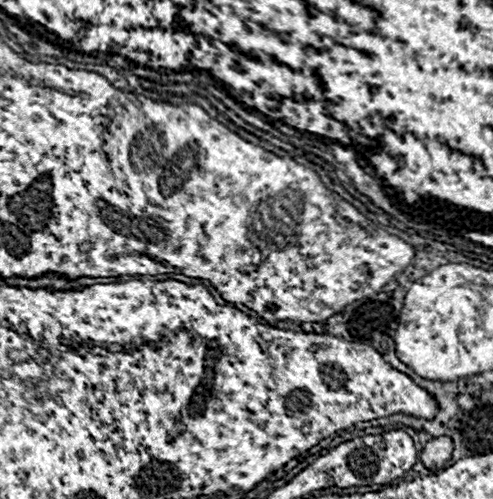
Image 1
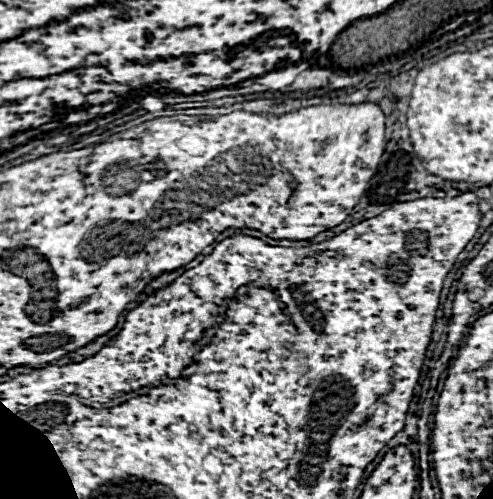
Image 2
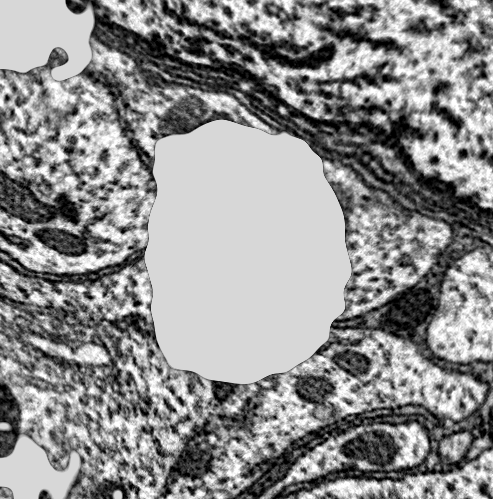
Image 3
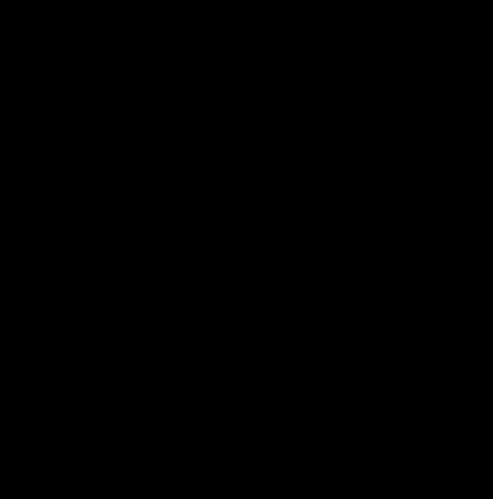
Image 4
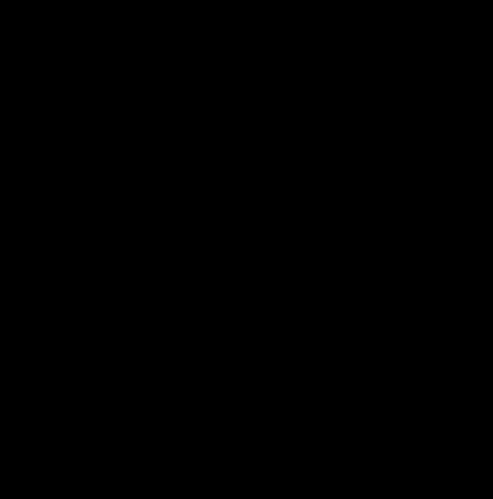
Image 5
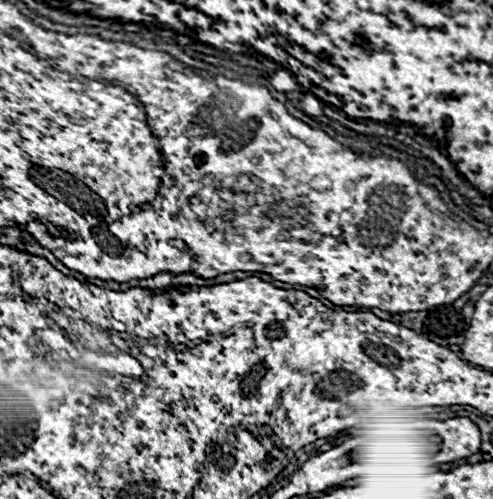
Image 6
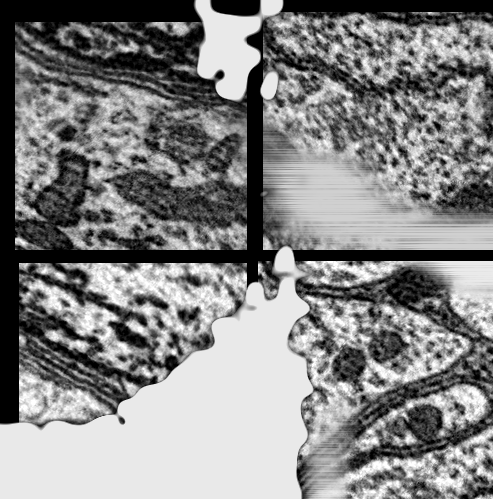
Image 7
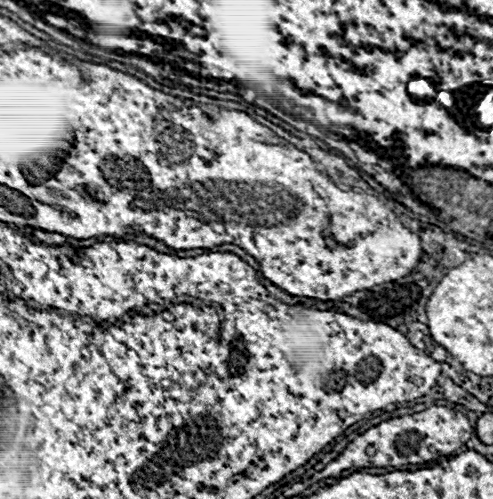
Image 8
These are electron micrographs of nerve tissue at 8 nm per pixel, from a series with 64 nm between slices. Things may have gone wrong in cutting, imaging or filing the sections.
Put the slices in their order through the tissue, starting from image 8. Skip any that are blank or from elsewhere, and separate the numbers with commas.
8, 2, 7, 1, 3, 6

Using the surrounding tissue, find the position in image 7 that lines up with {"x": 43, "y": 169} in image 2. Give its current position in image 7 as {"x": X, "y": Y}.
{"x": 136, "y": 100}

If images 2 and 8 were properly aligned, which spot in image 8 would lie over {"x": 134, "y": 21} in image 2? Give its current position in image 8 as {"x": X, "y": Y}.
{"x": 292, "y": 12}

